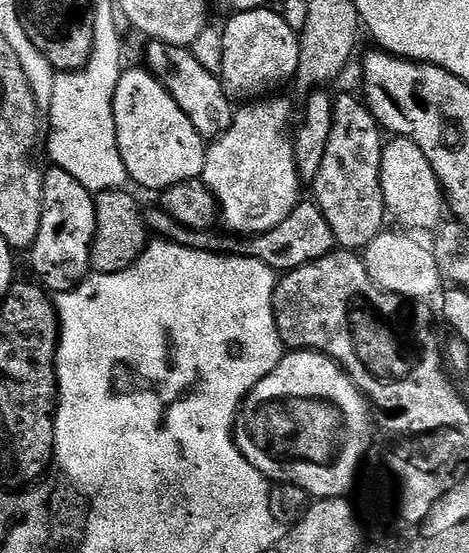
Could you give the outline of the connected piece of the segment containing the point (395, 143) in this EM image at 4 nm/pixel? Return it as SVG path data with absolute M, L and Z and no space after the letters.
M392 137L385 142L380 180L384 205L391 218L393 215L402 226L417 227L420 231L439 228L446 215L444 191L430 161L426 161L426 153L412 139Z

